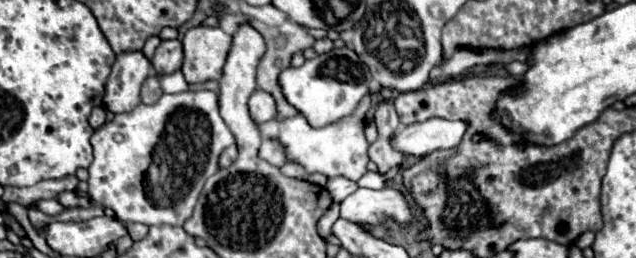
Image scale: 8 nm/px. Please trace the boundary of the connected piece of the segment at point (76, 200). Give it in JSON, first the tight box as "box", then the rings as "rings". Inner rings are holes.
{"box":[59,191,91,209],"rings":[[[65,191],[65,193],[61,193],[61,195],[59,195],[59,201],[61,201],[67,209],[69,209],[69,207],[89,207],[89,205],[91,205],[89,199],[77,197],[75,191]]]}

